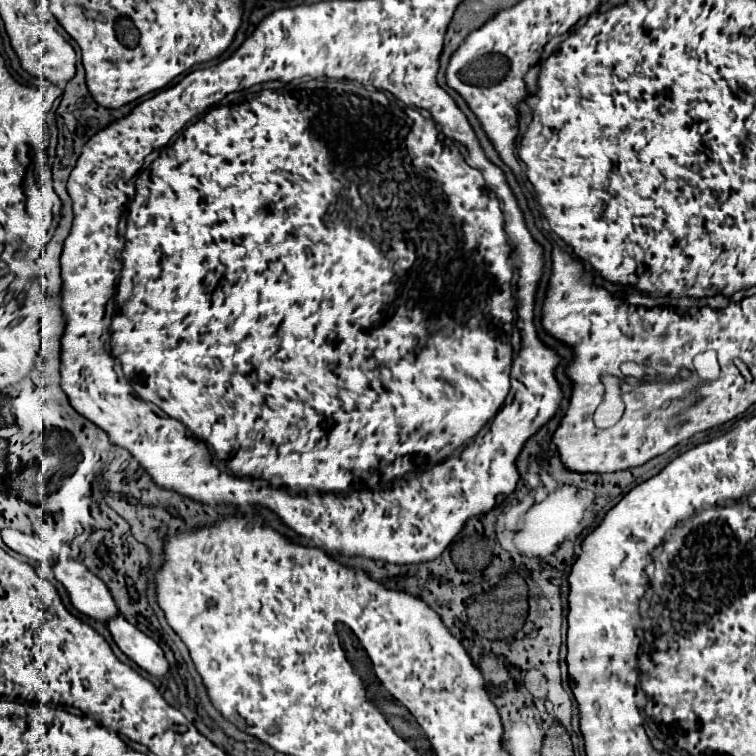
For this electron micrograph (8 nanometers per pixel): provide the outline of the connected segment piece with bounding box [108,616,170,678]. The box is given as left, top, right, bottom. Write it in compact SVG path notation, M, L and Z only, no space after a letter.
M122 616L108 622L108 630L118 644L118 648L136 662L142 670L146 670L152 676L164 678L170 674L170 664L162 654L162 648L144 632L134 628L130 622L126 622Z

